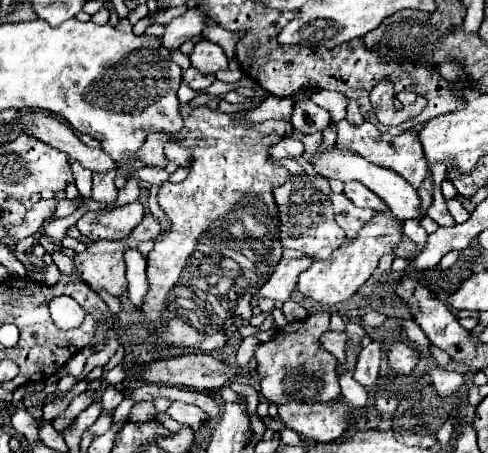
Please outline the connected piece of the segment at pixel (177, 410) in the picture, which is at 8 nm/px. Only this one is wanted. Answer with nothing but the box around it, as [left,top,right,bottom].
[166,403,210,433]

